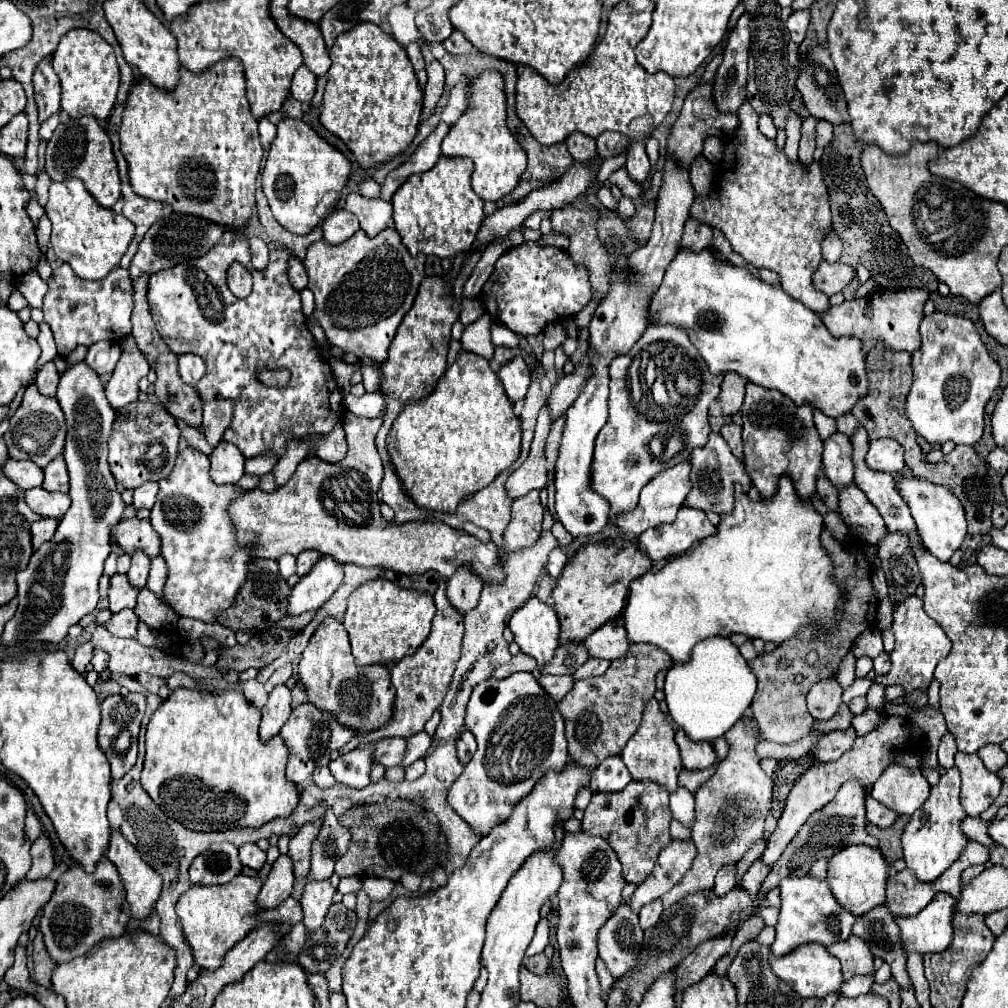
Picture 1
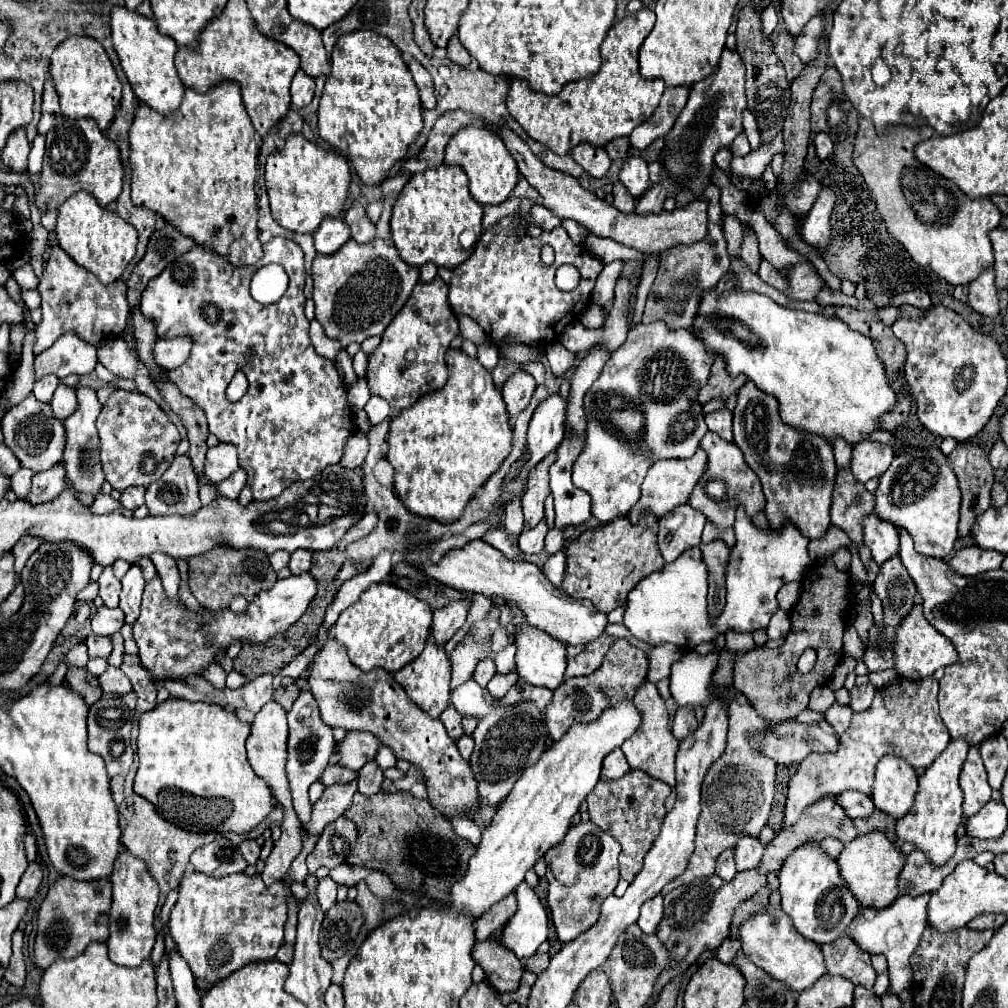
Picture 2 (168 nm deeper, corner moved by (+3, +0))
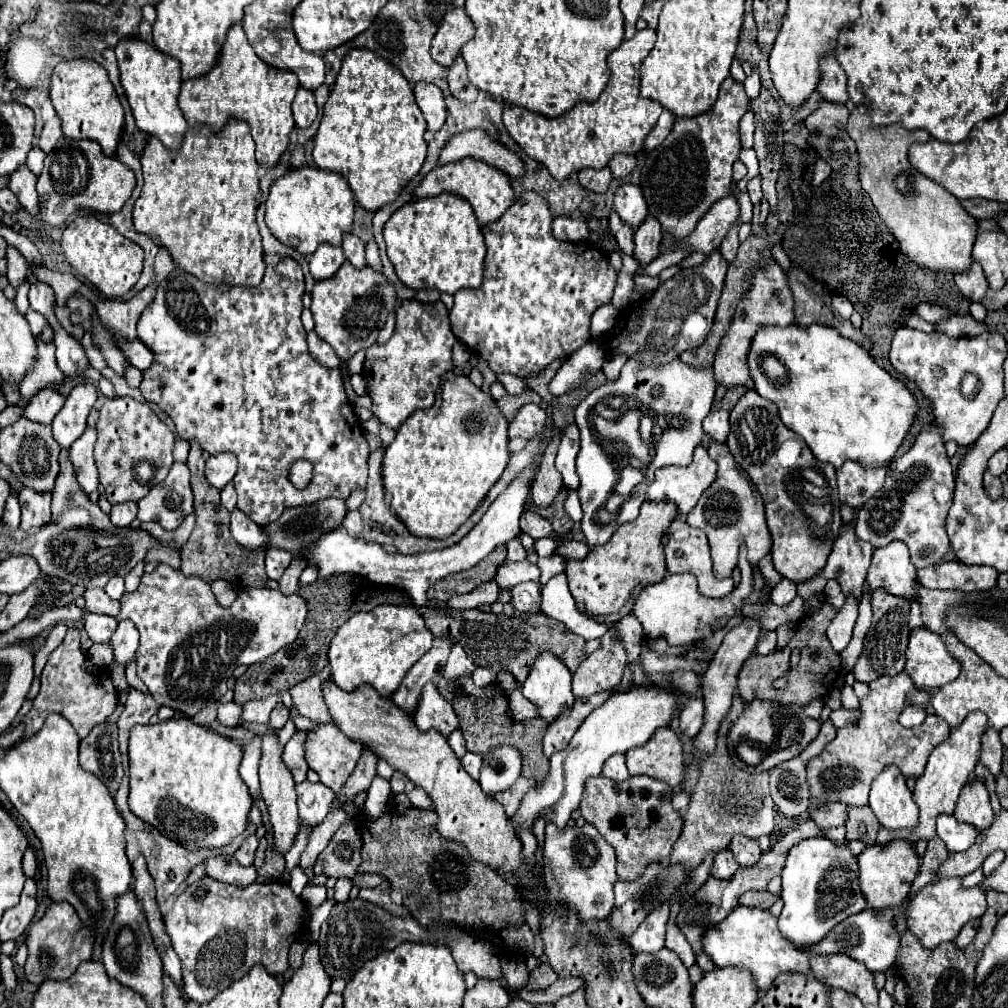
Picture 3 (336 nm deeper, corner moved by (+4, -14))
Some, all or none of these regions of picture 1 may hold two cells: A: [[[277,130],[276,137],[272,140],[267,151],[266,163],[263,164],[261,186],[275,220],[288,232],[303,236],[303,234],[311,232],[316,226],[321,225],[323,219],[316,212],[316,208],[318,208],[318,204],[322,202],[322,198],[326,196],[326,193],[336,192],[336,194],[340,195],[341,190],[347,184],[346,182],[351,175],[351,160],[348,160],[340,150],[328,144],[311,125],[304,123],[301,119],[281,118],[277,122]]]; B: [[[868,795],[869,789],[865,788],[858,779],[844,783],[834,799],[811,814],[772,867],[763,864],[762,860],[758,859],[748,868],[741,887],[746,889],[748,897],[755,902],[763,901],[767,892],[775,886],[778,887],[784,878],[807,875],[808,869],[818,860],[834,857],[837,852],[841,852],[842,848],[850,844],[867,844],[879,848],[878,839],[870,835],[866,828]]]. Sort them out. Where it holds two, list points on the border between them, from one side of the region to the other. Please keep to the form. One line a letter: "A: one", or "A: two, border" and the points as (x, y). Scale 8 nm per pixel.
A: one
B: two, border (771, 867), (768, 875), (759, 887), (760, 900)

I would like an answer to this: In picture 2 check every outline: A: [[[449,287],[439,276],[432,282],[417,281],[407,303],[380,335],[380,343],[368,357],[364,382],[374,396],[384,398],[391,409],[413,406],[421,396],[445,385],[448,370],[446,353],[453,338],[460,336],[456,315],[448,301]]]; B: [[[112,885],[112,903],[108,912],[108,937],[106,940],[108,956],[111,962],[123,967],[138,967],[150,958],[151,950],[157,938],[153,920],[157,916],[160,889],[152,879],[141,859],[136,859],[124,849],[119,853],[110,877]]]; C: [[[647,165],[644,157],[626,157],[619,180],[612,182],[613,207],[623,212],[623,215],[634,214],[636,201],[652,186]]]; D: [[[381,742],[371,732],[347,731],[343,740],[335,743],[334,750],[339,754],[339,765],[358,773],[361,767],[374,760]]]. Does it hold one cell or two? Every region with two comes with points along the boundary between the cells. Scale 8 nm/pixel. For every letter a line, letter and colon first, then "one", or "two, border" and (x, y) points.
A: one
B: one
C: two, border (619, 180), (625, 190), (636, 200)
D: one

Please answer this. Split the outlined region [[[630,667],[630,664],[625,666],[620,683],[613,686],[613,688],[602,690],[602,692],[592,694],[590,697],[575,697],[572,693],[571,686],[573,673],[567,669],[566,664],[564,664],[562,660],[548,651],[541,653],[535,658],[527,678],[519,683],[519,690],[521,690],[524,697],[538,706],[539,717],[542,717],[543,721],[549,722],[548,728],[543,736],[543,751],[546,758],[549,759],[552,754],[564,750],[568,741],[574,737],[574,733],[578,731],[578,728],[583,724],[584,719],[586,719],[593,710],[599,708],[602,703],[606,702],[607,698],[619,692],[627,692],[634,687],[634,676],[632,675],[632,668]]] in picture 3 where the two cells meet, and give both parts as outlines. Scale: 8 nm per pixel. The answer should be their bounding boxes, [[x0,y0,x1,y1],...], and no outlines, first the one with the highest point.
[[519,651,575,722],[543,664,634,759]]

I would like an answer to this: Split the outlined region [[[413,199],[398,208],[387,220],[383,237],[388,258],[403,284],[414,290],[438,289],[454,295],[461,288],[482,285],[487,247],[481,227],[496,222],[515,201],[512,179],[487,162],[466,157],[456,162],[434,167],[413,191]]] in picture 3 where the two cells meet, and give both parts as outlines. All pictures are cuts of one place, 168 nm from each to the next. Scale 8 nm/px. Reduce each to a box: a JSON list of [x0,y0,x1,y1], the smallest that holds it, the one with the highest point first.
[[413,157,515,227],[383,192,487,295]]

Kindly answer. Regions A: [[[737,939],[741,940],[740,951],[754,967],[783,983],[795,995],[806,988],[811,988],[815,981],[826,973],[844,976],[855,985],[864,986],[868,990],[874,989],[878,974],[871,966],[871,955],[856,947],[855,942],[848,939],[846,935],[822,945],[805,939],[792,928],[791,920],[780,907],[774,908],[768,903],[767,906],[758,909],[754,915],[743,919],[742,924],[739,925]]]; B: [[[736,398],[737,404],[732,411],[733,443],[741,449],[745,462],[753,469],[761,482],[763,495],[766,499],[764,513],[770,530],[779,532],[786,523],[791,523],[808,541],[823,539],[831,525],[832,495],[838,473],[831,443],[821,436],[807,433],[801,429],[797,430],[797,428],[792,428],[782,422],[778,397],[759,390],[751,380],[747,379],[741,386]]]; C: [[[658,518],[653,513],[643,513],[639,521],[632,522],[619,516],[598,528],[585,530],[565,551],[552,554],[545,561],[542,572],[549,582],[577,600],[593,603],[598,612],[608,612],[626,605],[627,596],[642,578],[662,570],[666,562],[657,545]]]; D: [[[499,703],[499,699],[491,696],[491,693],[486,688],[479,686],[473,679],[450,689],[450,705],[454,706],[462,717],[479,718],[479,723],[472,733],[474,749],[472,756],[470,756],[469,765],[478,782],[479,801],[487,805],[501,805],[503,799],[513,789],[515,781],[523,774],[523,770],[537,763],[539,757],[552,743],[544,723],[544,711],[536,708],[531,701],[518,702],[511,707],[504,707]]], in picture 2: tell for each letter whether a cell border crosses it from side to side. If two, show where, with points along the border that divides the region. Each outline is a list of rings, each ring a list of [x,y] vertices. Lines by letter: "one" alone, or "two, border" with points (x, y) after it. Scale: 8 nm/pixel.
A: two, border (820, 945), (819, 950), (823, 956), (826, 972)
B: one
C: two, border (564, 551), (566, 565), (561, 582), (562, 588)
D: one

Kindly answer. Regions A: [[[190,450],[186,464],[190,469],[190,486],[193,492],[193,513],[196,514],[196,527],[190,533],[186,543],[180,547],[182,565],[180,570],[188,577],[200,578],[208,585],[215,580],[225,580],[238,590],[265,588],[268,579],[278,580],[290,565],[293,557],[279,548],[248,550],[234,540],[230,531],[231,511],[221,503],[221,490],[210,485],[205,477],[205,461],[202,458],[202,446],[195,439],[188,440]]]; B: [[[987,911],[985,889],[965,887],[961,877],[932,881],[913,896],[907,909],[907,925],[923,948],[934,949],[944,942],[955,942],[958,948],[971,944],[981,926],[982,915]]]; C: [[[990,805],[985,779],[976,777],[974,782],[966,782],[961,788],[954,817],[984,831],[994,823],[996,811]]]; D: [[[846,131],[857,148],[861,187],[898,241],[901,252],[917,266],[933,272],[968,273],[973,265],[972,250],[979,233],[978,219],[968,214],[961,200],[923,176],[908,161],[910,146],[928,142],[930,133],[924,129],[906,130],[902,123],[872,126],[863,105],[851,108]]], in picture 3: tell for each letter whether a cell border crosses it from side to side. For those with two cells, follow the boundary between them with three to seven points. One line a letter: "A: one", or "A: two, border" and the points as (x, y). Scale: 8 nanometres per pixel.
A: two, border (265, 549), (264, 570), (268, 578)
B: two, border (980, 919), (971, 918), (959, 930), (953, 941)
C: one
D: one

